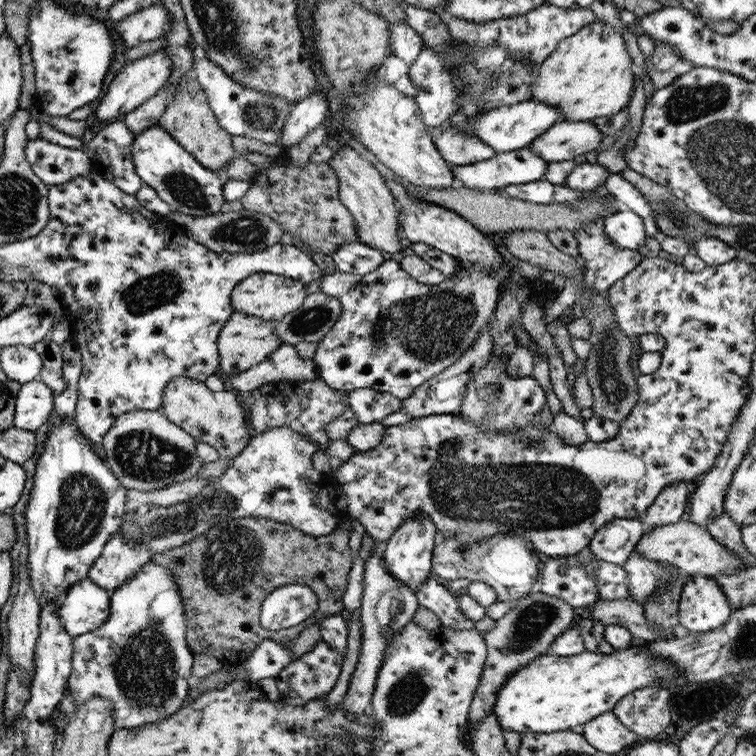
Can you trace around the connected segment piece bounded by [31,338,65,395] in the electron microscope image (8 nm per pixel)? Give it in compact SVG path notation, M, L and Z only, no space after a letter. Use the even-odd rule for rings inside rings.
M50 338L36 342L32 350L40 357L41 368L37 378L49 387L55 395L65 390L65 382L61 378L62 348Z

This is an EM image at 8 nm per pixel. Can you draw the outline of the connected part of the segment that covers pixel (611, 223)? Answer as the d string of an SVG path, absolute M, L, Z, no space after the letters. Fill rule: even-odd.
M617 211L604 217L604 232L616 246L624 250L637 251L645 245L643 222L631 211Z

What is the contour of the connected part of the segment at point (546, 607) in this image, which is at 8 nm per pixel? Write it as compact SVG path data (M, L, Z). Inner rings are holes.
M538 591L533 594L529 593L513 602L511 609L495 621L493 628L482 634L486 646L486 659L477 689L470 703L467 723L462 728L462 734L464 734L462 741L465 747L471 749L470 734L472 734L472 728L476 726L476 722L492 712L497 692L500 692L499 686L503 686L505 680L515 670L527 666L529 662L533 662L533 658L545 654L553 639L573 626L576 619L575 614L576 608L569 606L569 603Z

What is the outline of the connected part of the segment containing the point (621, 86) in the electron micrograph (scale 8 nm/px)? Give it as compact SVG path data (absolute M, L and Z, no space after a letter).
M594 21L581 27L575 34L571 34L557 42L555 50L537 66L537 74L531 82L531 98L545 105L555 105L563 120L591 121L598 116L606 119L611 114L617 114L629 104L629 96L633 90L633 63L625 49L625 39L621 31L613 29L603 22Z

